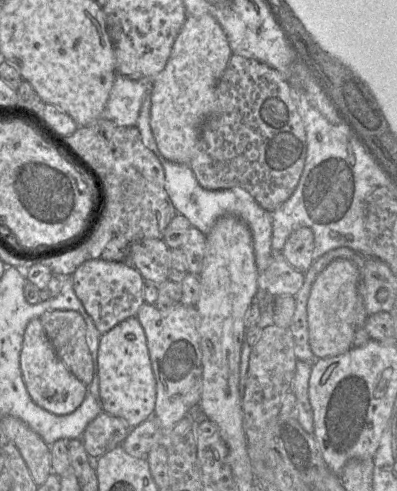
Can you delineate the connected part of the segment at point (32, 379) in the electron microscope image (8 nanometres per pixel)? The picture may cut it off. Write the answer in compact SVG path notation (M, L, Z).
M32 319L26 327L20 365L23 380L31 399L38 406L53 414L71 414L82 404L88 394L88 386L82 383L57 356L40 319Z

